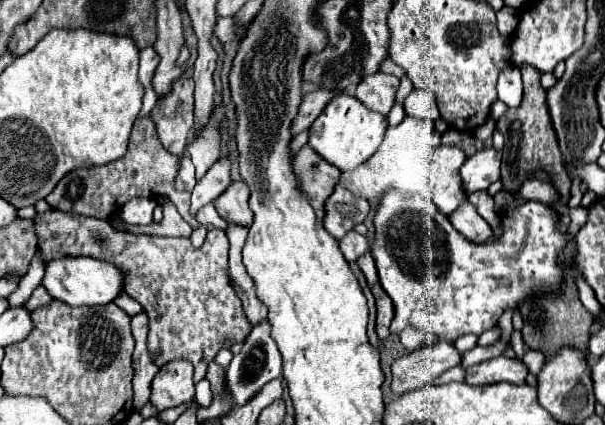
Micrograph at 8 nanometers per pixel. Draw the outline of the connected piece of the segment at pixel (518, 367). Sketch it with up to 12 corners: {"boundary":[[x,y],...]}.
{"boundary":[[502,357],[468,367],[474,387],[500,381],[520,385],[528,369],[520,359]]}

